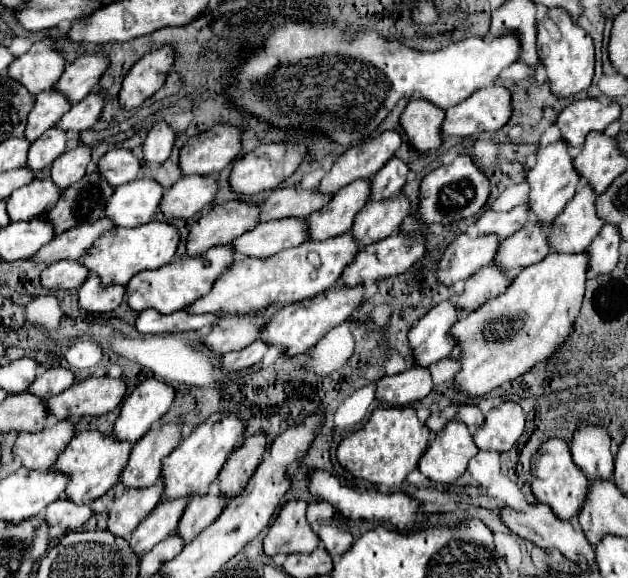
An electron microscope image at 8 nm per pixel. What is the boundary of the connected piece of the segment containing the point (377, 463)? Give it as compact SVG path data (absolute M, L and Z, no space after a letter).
M379 407L371 413L363 429L341 441L337 459L353 477L365 479L377 487L397 489L405 477L417 469L423 451L429 447L429 439L431 431L419 423L413 407Z

